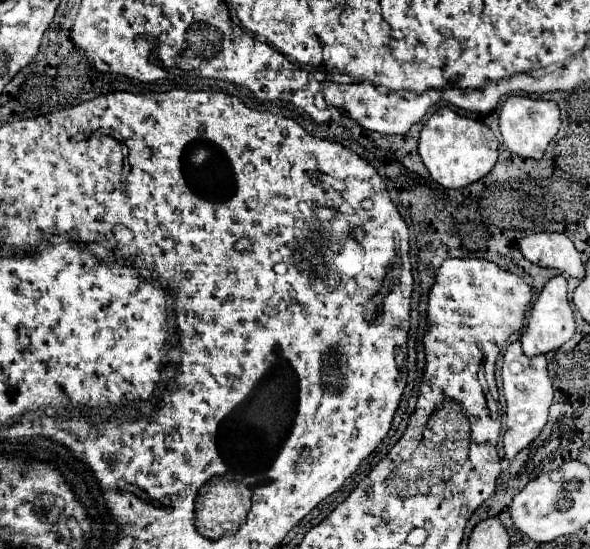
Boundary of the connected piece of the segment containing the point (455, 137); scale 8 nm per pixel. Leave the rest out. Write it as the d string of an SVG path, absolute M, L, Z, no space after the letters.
M449 107L437 109L423 125L419 137L419 155L431 177L445 189L463 189L483 179L497 163L497 147L499 141L489 127L469 117L457 115Z

